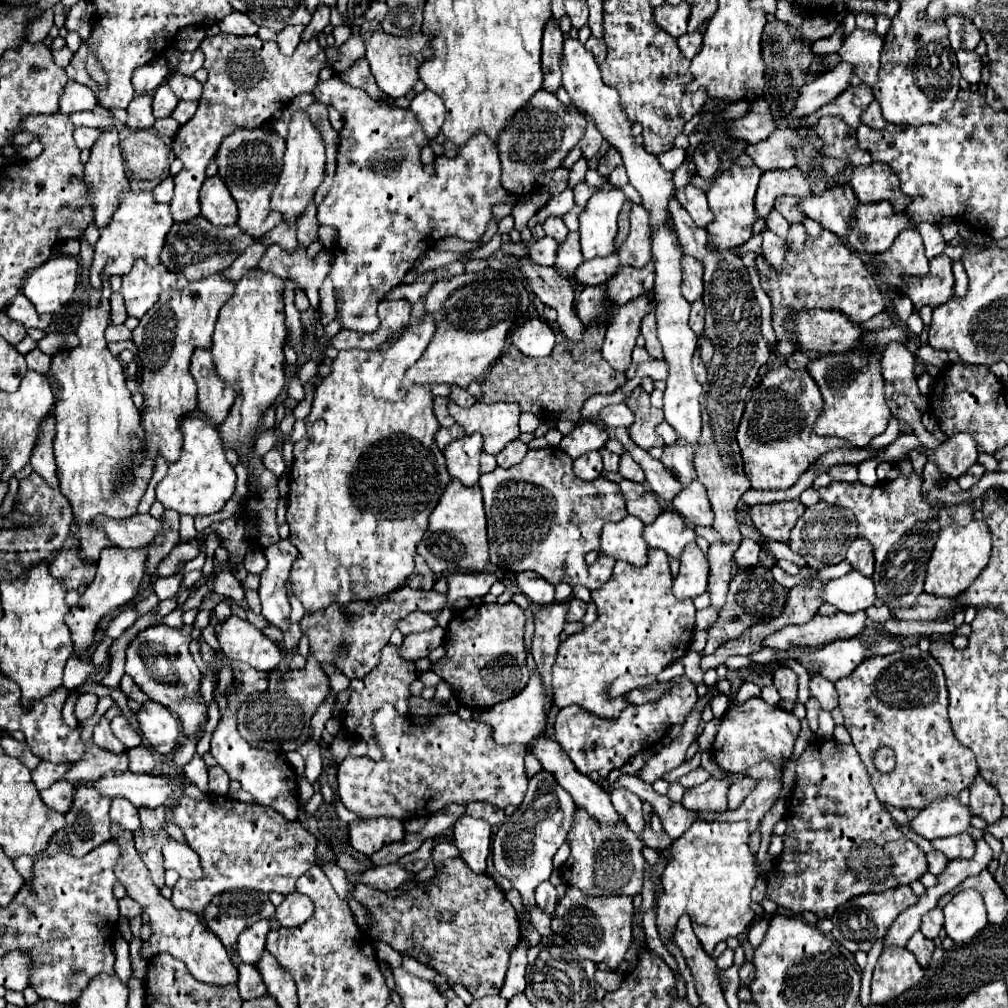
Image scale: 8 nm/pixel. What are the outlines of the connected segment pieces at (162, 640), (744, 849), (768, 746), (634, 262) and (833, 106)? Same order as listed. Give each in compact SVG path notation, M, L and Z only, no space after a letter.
M164 623L140 631L140 635L126 649L126 673L152 701L164 705L178 715L182 733L186 737L200 737L200 731L208 721L208 711L200 693L202 675L188 651L190 633L190 625L182 625L182 629L172 629Z
M696 821L682 837L672 841L672 845L664 851L666 867L660 877L660 893L656 899L656 927L660 933L662 943L674 941L674 929L680 919L680 915L690 915L692 929L702 943L704 951L710 955L716 943L726 941L728 937L738 937L744 933L752 919L754 911L750 909L750 891L756 883L756 857L748 849L748 823L722 823L722 821Z
M752 697L746 703L732 707L722 717L710 753L716 765L722 771L730 771L730 773L736 773L738 769L748 769L760 761L770 761L780 767L790 759L798 731L800 731L800 721L794 713L768 705L760 697Z
M640 205L632 207L630 213L630 235L628 239L618 247L620 265L630 265L636 269L642 269L652 259L650 253L650 225L648 225L648 213L640 209Z
M864 83L858 87L850 85L832 103L828 103L828 105L820 107L820 111L808 115L806 125L814 125L816 119L820 119L822 115L840 115L844 119L844 123L848 123L848 127L858 129L860 127L860 115L872 101L874 101L872 89L868 85L864 85Z

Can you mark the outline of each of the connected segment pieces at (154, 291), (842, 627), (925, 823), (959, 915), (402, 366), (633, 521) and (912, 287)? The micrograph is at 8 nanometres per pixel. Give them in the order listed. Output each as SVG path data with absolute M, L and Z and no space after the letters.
M138 259L128 275L122 277L122 297L126 303L126 311L130 317L140 319L154 303L160 299L162 291L168 289L184 289L188 281L184 275L172 275L164 271L164 267L148 267L142 259Z
M840 613L830 617L816 615L806 625L788 625L764 639L764 647L788 651L790 647L822 647L838 639L850 639L864 629L866 613Z
M942 799L940 803L930 803L908 823L914 833L932 841L938 837L960 835L970 827L972 811L964 807L958 799Z
M968 889L964 893L956 893L944 907L944 927L954 943L970 941L986 925L986 909L978 891Z
M426 313L410 329L406 329L402 333L402 337L388 351L360 351L360 349L340 351L334 365L332 365L332 373L314 391L312 413L306 417L308 433L302 441L298 441L294 445L294 467L289 472L290 497L288 497L288 513L286 513L286 521L290 525L290 541L300 551L300 559L294 563L294 569L290 573L290 589L300 599L306 613L324 611L332 603L336 603L338 607L346 607L350 601L378 599L380 595L394 591L406 577L410 577L414 573L416 545L428 527L428 515L436 507L440 495L444 493L444 487L450 483L444 455L434 441L434 433L440 429L440 425L438 425L434 411L432 411L430 385L414 385L414 387L410 387L408 395L400 395L400 383L404 379L406 369L420 359L420 355L424 353L424 349L428 347L430 339L432 339L432 335L434 335L434 317Z
M628 515L618 523L606 523L602 529L602 537L600 537L600 555L612 557L614 561L626 561L632 567L642 567L648 559L648 545L642 539L642 529L644 525L640 525L640 519Z
M938 255L930 261L930 273L920 279L908 279L904 295L910 297L916 309L930 305L944 305L954 293L952 261L946 255Z

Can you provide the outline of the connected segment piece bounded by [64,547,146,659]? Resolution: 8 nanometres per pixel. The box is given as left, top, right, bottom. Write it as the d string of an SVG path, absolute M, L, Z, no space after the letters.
M116 547L116 549L102 551L94 581L84 589L84 593L80 595L80 601L64 617L64 621L70 629L70 635L72 635L72 643L74 643L72 655L74 657L86 659L86 657L82 657L82 653L94 645L94 637L96 637L96 631L100 629L100 621L136 597L136 587L140 585L140 579L144 575L144 561L146 561L146 547L142 547L142 549Z

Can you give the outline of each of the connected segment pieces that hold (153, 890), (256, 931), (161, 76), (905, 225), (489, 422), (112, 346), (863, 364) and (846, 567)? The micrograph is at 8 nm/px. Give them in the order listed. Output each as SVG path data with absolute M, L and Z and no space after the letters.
M110 821L110 833L112 833L112 839L116 843L120 843L120 859L116 863L116 877L126 887L126 895L130 899L134 899L138 905L142 905L142 911L150 917L152 935L150 935L148 941L142 941L140 957L150 959L150 957L160 955L160 953L170 953L172 957L176 957L182 963L186 963L188 971L198 981L212 983L212 985L234 985L234 983L238 983L238 969L234 967L226 947L210 931L210 927L206 927L200 921L200 915L192 913L192 911L176 909L172 905L172 901L162 897L160 889L152 883L148 867L144 865L144 861L140 859L138 851L134 849L132 833L126 827L122 827L120 823L114 823L114 821Z
M260 919L252 927L248 927L240 937L238 937L238 955L244 963L256 965L260 959L260 953L264 951L264 939L270 931L268 919Z
M164 57L152 59L148 65L142 65L134 71L132 85L136 93L154 93L154 89L166 79L168 61Z
M874 203L858 205L856 223L846 239L846 245L860 253L882 253L890 249L892 241L904 229L916 229L906 211L894 211L892 203Z
M450 403L450 415L458 425L464 427L466 435L482 433L484 453L490 455L498 455L510 441L518 439L520 435L520 407L516 403L476 403L468 409Z
M130 340L110 342L107 344L107 347L114 356L117 356L124 349L128 349L128 350L132 351L134 353L134 355L136 355L138 353L138 349L136 349L136 346Z
M874 333L864 335L864 343L850 353L824 355L808 363L808 373L820 387L824 397L824 407L816 419L816 435L832 435L850 441L854 447L868 447L870 441L880 435L890 419L890 409L884 403L884 379L880 373L878 355L882 355L882 345L878 345Z
M841 561L836 565L822 566L818 570L818 577L820 577L823 581L829 581L831 579L839 578L844 576L848 572L853 570L851 565L846 561Z

